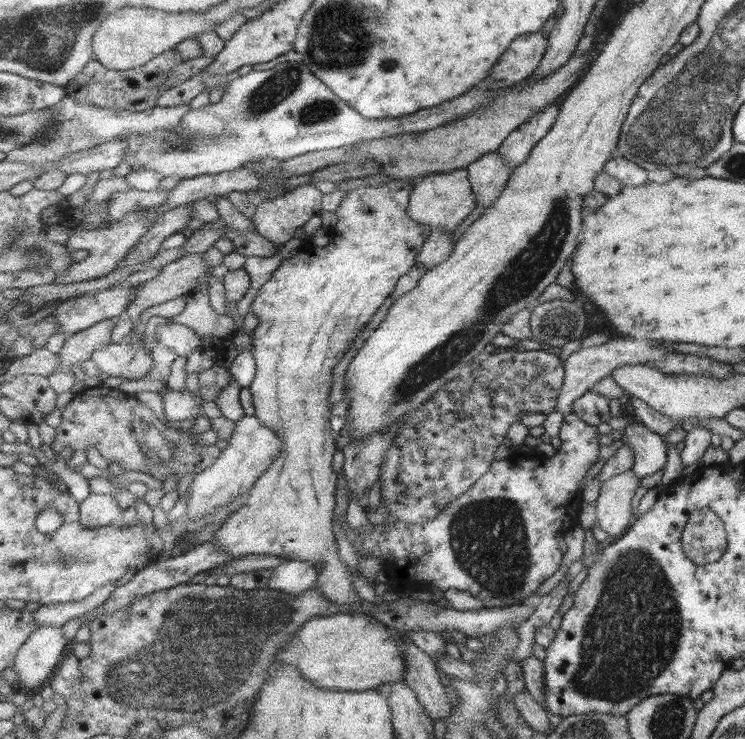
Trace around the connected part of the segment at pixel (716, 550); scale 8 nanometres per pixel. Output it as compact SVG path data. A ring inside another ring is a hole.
M698 509L685 524L681 547L688 559L698 565L716 562L727 547L722 520L710 509Z

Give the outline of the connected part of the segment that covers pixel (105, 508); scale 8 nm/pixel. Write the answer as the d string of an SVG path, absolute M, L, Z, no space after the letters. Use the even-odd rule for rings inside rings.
M92 493L81 504L83 524L87 528L115 525L121 522L124 508L114 495Z

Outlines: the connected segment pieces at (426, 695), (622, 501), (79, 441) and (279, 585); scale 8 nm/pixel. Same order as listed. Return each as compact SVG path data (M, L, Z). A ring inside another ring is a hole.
M404 635L404 654L408 673L406 680L414 690L418 691L420 701L430 711L434 722L438 719L449 719L454 713L454 706L450 703L446 686L442 683L444 675L438 670L437 661L422 650L409 635Z
M632 470L616 474L608 482L603 483L600 496L596 502L600 527L619 538L630 524L632 498L636 493L640 480Z
M102 386L87 387L78 393L71 404L62 411L63 422L57 428L58 438L52 446L56 454L56 460L62 458L64 449L86 451L88 453L88 448L93 446L103 454L108 464L117 463L128 471L150 473L158 477L160 482L163 482L171 474L178 476L178 478L190 472L198 475L208 467L213 466L220 459L223 452L215 445L195 449L197 446L194 445L194 439L197 439L197 435L187 435L182 430L168 427L168 422L164 422L164 418L160 418L160 414L156 414L156 410L152 410L152 406L148 406L148 402L141 402L140 398L136 398L132 394L126 394L122 390L112 390L112 388Z
M286 559L282 565L274 567L270 579L270 589L300 596L306 590L319 586L320 568L310 560Z

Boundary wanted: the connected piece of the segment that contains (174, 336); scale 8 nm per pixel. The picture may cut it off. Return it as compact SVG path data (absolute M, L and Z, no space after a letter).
M172 323L159 328L159 342L172 348L179 356L190 358L196 350L205 349L203 336L190 326Z

